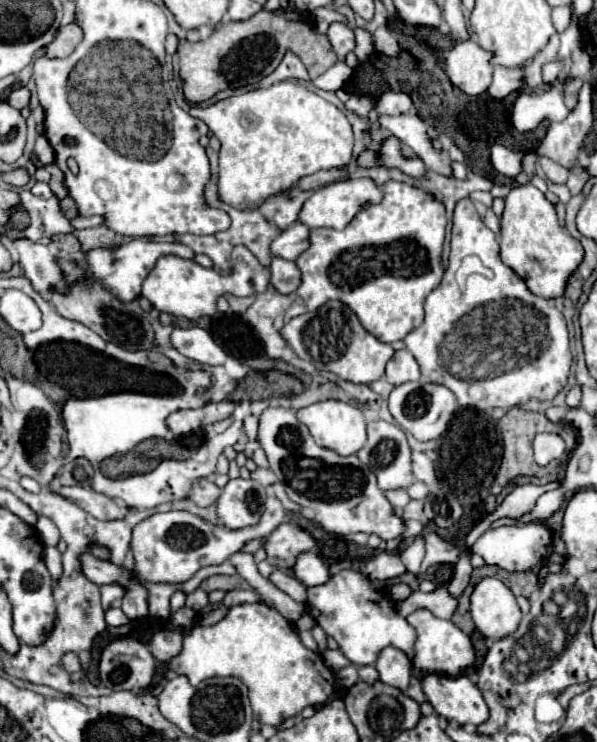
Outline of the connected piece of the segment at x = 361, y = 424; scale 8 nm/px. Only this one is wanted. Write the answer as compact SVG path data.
M324 400L306 408L296 410L296 418L308 426L314 442L322 448L336 450L340 456L356 454L366 444L366 420L360 408L340 402L340 400Z

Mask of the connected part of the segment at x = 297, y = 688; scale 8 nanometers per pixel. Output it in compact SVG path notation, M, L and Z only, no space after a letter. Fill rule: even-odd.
M264 602L232 606L218 624L194 626L184 636L182 652L170 660L170 668L176 674L186 676L192 682L192 686L200 684L206 678L214 678L214 676L240 678L246 684L246 688L250 690L254 718L264 726L280 724L284 718L292 718L296 714L300 714L306 706L320 706L334 692L334 672L330 668L326 668L322 656L304 648L298 640L294 624L288 622L284 616L278 614L278 610L270 608Z

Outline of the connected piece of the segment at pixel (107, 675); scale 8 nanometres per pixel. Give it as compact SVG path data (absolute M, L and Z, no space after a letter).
M118 638L102 650L98 674L110 690L140 690L150 686L154 666L154 656L142 642Z

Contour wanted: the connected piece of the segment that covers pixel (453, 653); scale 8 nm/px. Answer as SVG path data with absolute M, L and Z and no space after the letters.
M416 610L406 620L416 630L416 646L414 646L414 658L412 658L414 668L432 672L432 674L458 676L462 670L466 670L474 664L476 656L474 656L470 636L466 636L450 620L440 620L440 618L432 616L428 610Z

